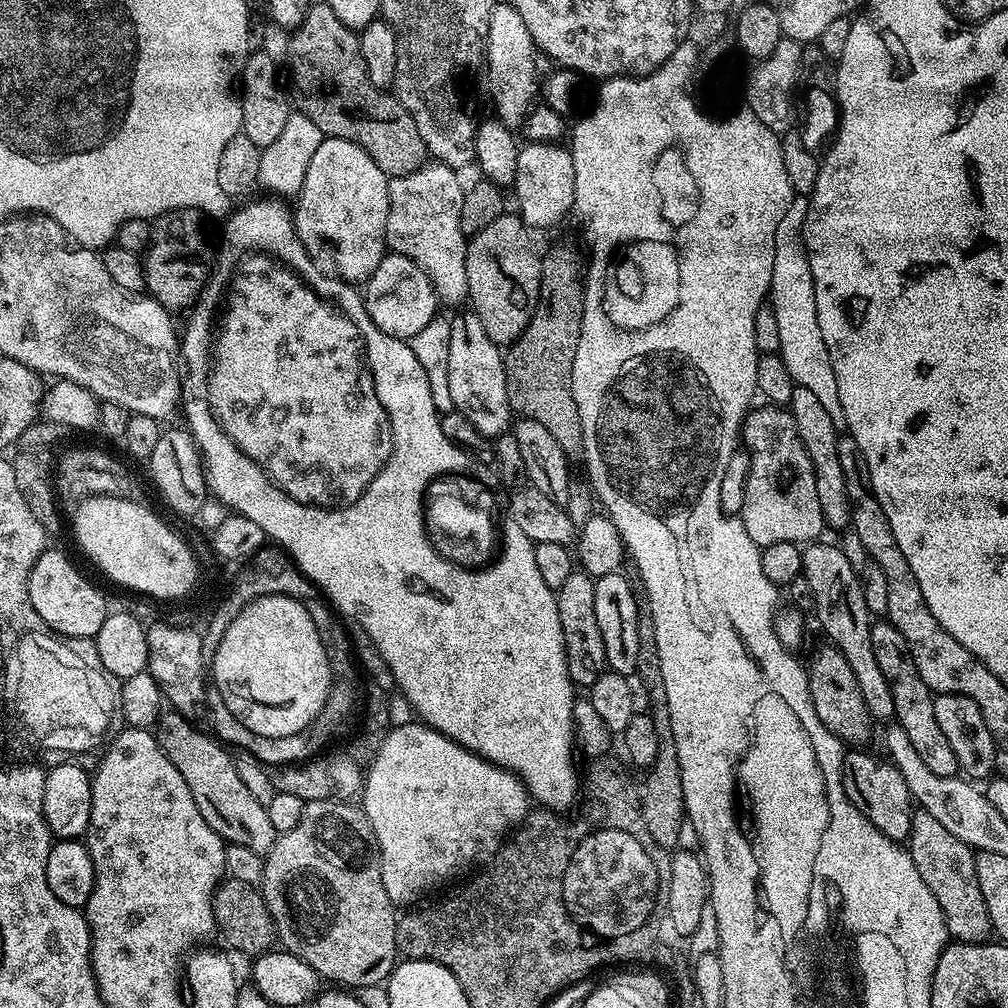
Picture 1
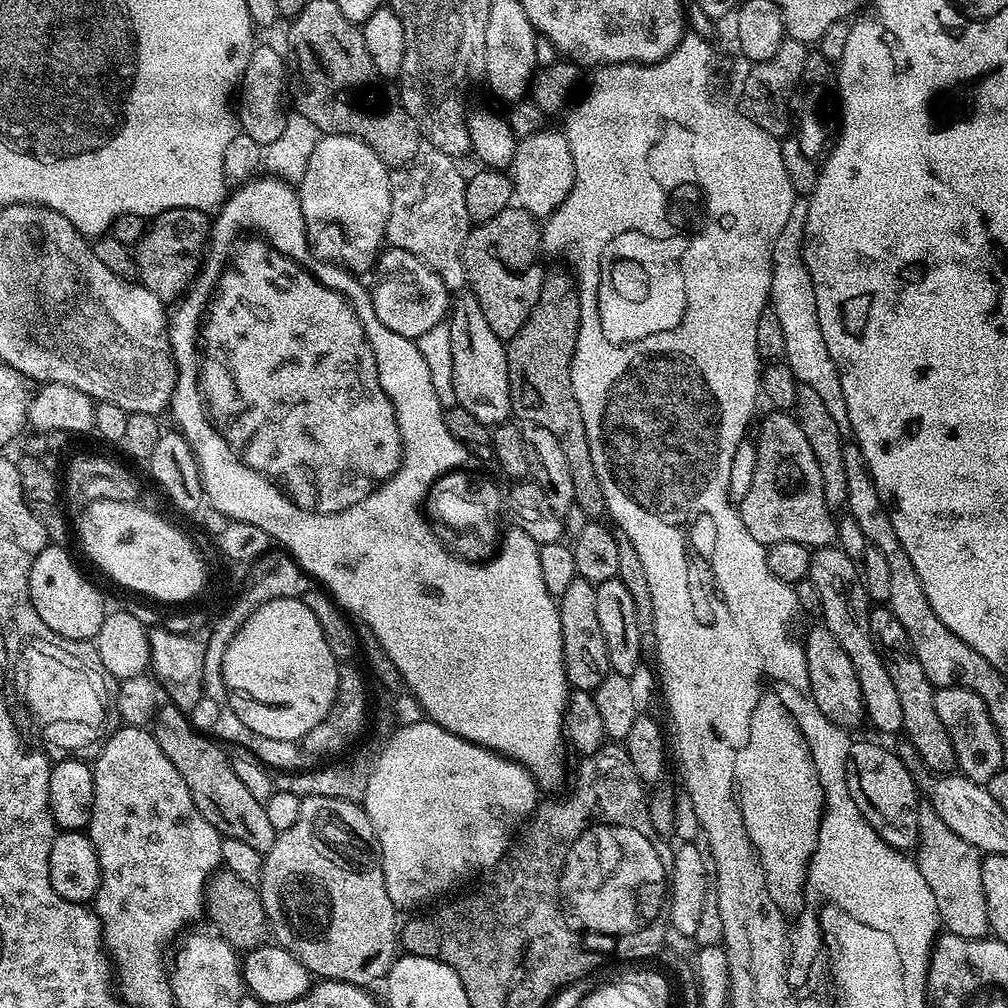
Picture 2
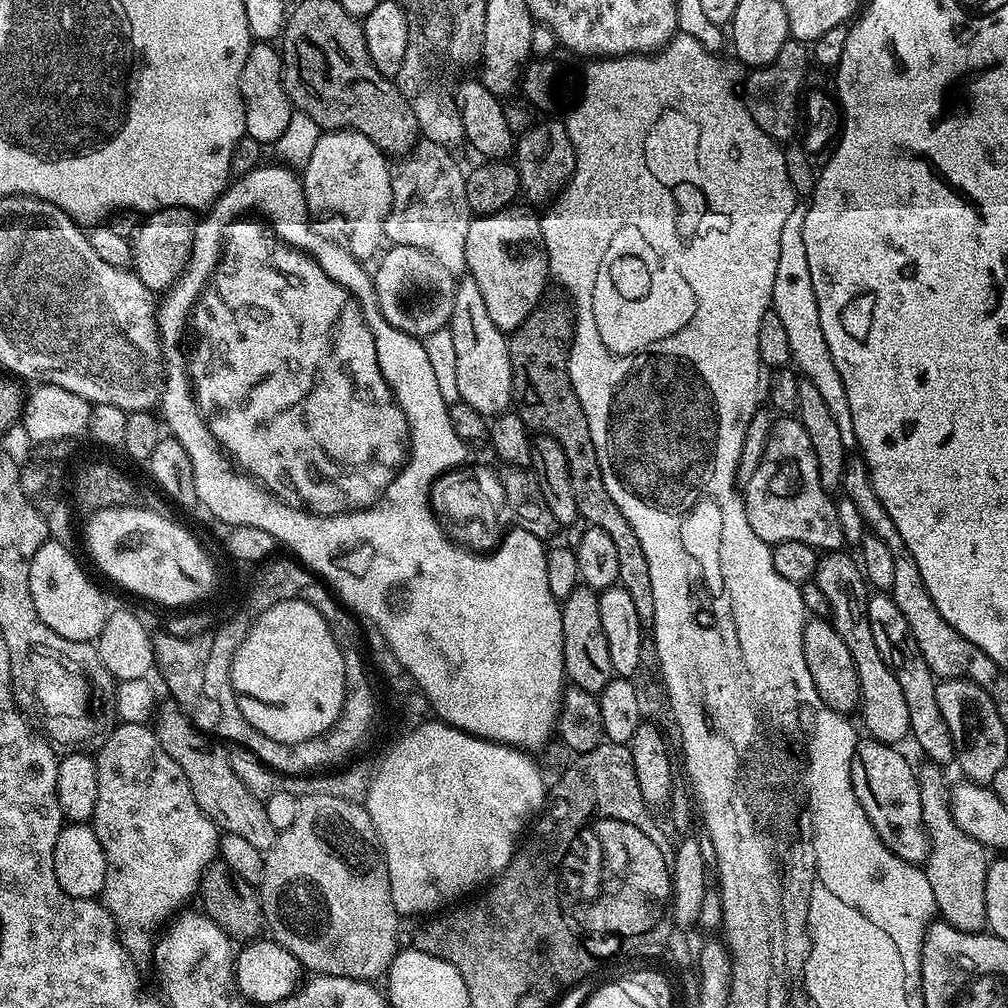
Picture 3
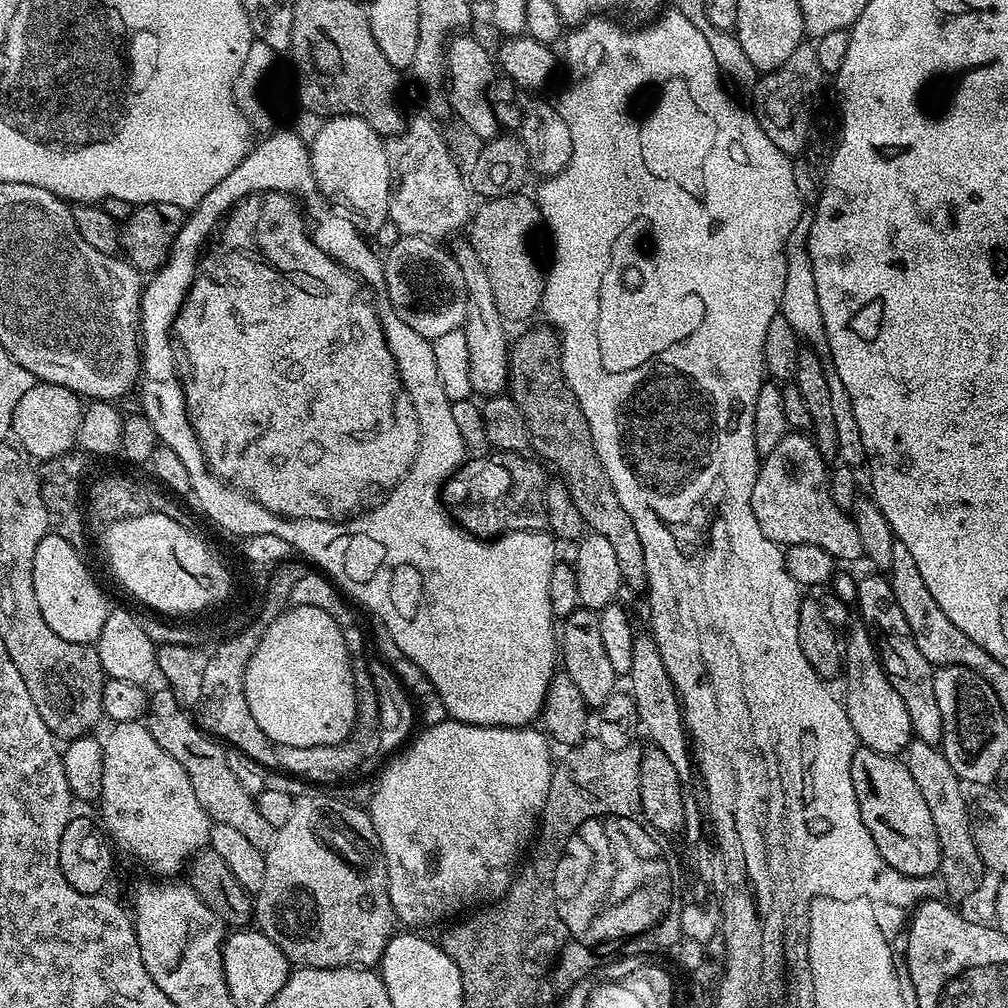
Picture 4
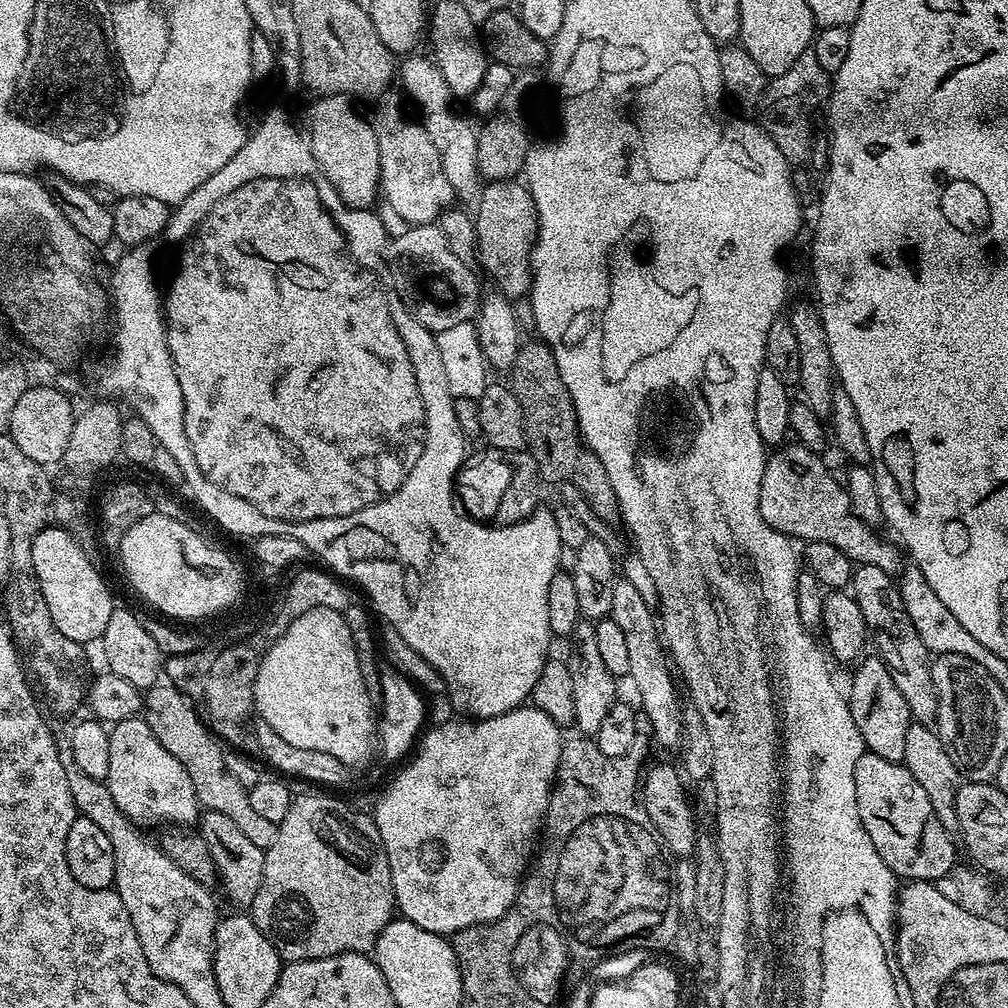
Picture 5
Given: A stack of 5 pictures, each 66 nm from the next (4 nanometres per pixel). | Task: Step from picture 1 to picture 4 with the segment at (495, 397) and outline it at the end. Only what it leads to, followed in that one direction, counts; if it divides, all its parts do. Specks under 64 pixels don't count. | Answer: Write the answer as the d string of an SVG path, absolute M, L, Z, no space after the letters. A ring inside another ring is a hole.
M471 239L455 240L451 241L450 251L454 262L458 262L458 270L462 270L462 278L466 278L466 318L462 327L466 346L470 346L470 386L477 397L499 396L508 387L510 340L504 337L506 324L494 306L494 294L490 291L486 270L482 270L482 262L478 254L474 254Z

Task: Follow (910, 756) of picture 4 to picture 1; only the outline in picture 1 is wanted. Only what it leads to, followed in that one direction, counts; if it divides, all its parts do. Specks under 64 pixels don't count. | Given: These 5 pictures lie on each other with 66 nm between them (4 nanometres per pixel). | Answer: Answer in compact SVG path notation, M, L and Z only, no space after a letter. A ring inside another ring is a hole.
M928 812L912 813L912 825L906 841L914 870L922 874L922 882L930 886L930 894L938 898L938 906L944 912L948 935L961 944L983 944L993 935L986 898L982 898L982 886L978 886L978 874L974 870L976 852L966 842L954 838L938 818Z

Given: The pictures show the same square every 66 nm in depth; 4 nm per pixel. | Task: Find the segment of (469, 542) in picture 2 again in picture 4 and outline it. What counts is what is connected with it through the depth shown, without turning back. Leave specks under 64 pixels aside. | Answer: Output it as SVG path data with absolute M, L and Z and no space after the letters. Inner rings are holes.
M468 458L449 476L440 490L445 512L453 521L477 540L490 540L505 531L506 501L510 490L510 474L496 458Z

